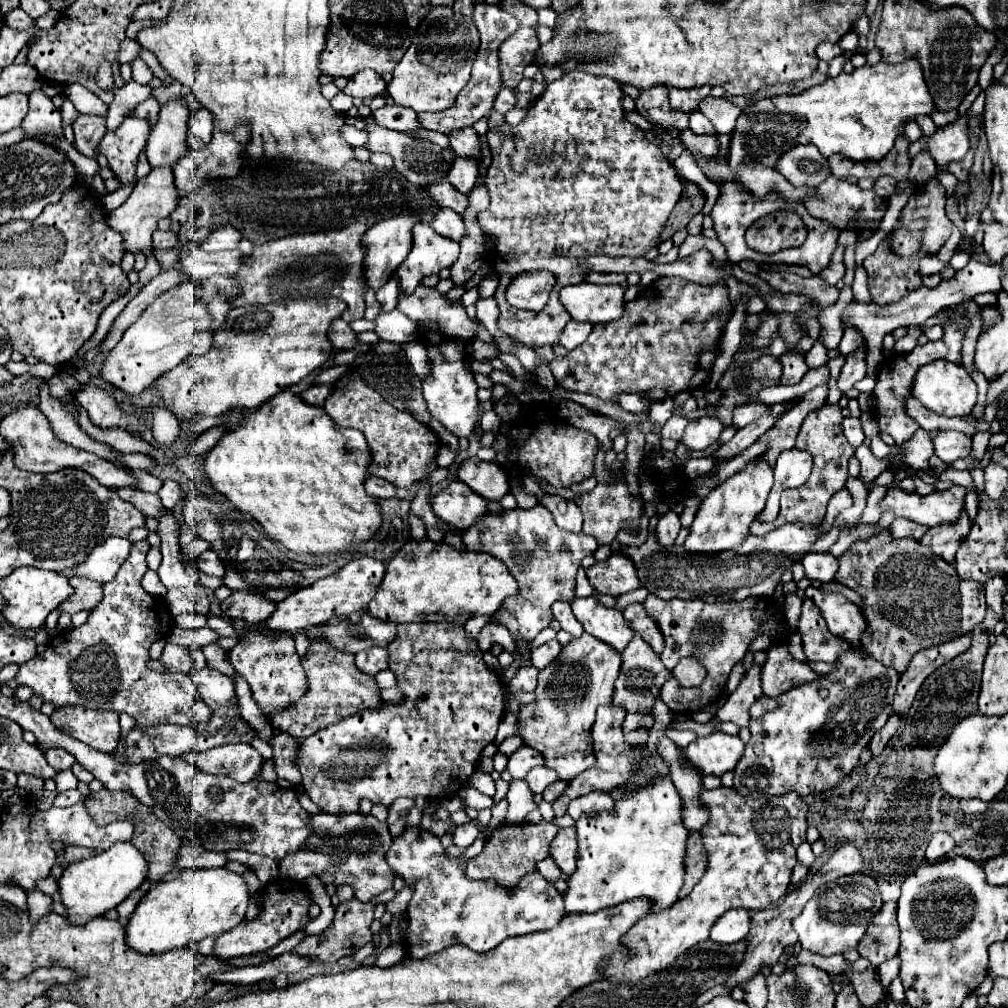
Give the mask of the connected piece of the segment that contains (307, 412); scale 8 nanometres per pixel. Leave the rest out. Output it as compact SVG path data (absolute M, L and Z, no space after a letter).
M288 390L276 394L274 400L260 406L254 414L250 410L232 410L224 420L232 432L220 438L210 450L206 474L214 488L238 510L256 518L272 540L278 540L296 554L324 556L350 550L356 542L368 542L380 530L382 508L364 488L364 482L370 476L368 464L372 462L372 454L360 430L334 424L322 408L308 406Z

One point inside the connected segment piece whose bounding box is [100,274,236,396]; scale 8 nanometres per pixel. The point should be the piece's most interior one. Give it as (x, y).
(180, 323)

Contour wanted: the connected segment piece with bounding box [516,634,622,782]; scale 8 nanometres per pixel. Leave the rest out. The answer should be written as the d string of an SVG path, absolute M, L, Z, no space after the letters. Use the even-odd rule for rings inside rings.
M590 634L572 638L554 662L538 674L538 686L534 690L536 700L532 704L522 704L516 722L518 736L524 746L538 750L544 756L544 766L554 770L560 780L570 782L582 770L594 766L594 748L590 742L590 728L594 724L596 708L612 702L614 682L618 678L622 658L604 642Z

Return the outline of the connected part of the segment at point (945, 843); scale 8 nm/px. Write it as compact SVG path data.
M936 832L932 834L930 842L928 842L928 848L926 848L926 860L928 862L938 862L942 860L944 856L950 854L950 850L954 848L954 838L946 832Z

